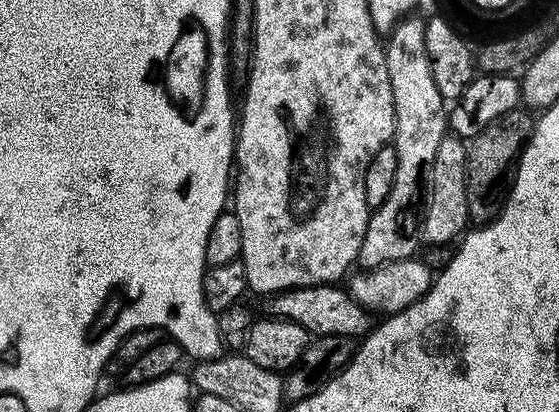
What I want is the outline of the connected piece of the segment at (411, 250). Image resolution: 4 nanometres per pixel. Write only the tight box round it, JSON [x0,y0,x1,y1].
[357,16,448,270]

